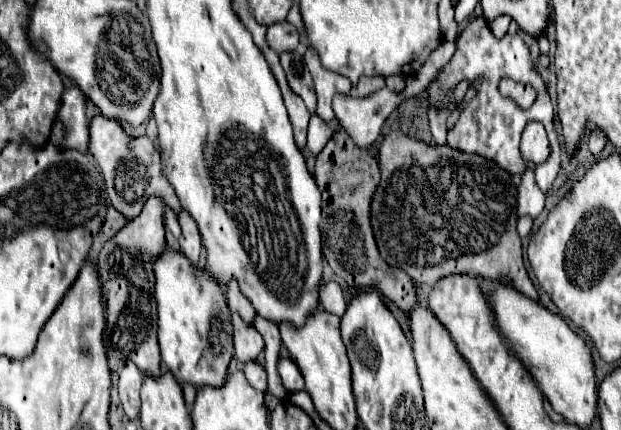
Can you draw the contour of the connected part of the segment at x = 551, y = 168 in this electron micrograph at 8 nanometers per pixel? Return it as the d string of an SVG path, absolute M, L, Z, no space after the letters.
M549 132L549 140L551 140L551 156L545 164L535 168L535 176L537 176L537 184L543 192L547 192L547 188L553 184L557 172L559 172L559 164L561 164L561 148L559 148L559 138L557 132Z

